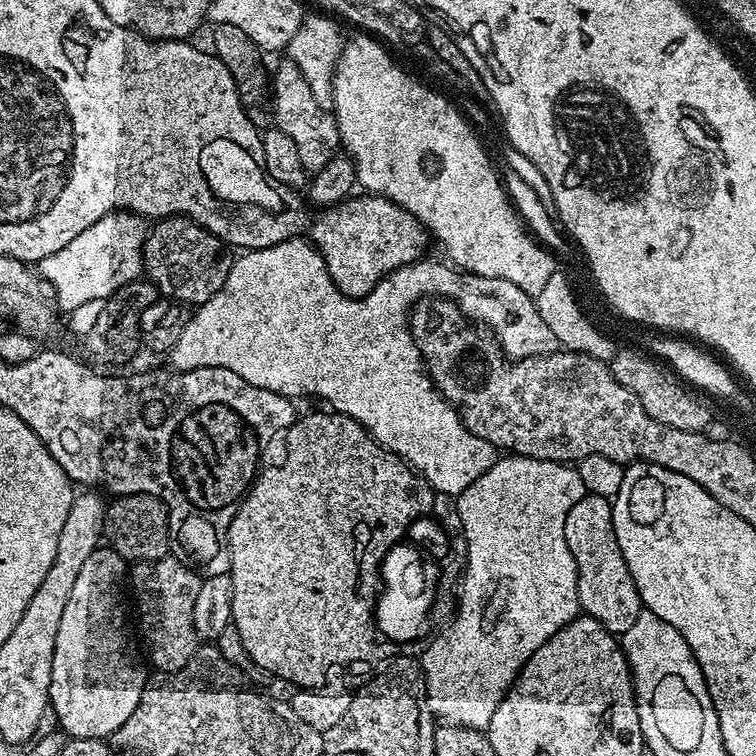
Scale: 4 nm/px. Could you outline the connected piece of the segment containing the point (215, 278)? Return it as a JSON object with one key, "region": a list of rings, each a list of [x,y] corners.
{"region":[[[166,216],[149,227],[148,237],[144,240],[143,275],[161,297],[185,306],[199,306],[222,290],[232,269],[233,257],[228,256],[228,252],[229,245],[219,240],[215,232],[195,224],[186,216]]]}

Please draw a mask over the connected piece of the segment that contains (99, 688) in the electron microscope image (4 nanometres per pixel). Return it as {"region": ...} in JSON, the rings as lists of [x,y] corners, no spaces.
{"region":[[[101,546],[86,558],[78,579],[66,601],[66,610],[54,638],[54,654],[50,670],[48,702],[57,715],[59,727],[74,740],[104,740],[115,737],[124,724],[136,715],[136,707],[146,686],[146,675],[140,669],[132,648],[128,645],[128,628],[124,625],[124,596],[126,592],[126,562],[114,549]]]}

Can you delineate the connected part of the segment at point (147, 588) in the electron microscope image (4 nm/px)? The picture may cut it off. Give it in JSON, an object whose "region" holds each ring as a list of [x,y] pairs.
{"region":[[[169,554],[162,560],[136,562],[130,568],[130,596],[136,599],[140,636],[148,651],[148,660],[156,672],[173,672],[186,666],[198,651],[194,630],[194,602],[198,598],[201,577],[195,568]]]}

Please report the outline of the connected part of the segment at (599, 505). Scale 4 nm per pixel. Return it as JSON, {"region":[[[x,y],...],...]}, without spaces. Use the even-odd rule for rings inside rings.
{"region":[[[585,494],[570,506],[570,514],[566,514],[566,546],[570,546],[570,554],[574,554],[576,563],[580,612],[597,620],[610,633],[623,634],[630,630],[642,605],[630,566],[626,566],[626,558],[622,558],[618,538],[614,538],[611,499]]]}

